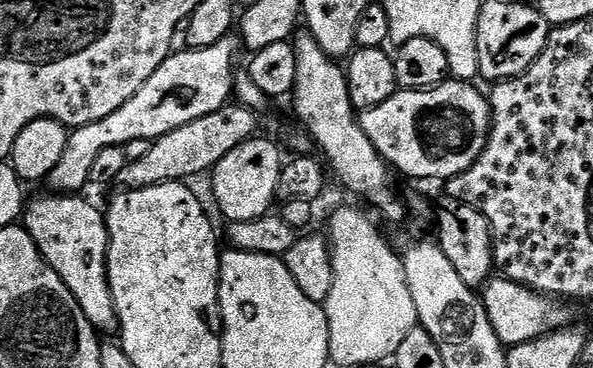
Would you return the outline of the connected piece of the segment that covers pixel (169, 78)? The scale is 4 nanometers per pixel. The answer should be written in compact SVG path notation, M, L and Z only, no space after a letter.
M227 35L224 39L212 43L212 47L203 49L186 47L183 48L183 53L171 52L170 56L164 59L164 63L160 63L160 67L156 67L156 71L152 71L152 79L148 79L148 83L144 83L144 87L140 87L140 91L136 91L136 95L132 95L132 99L128 99L128 103L124 103L124 107L120 107L120 111L112 111L112 115L108 115L108 119L88 123L84 127L73 130L67 136L64 155L60 155L60 163L56 163L56 167L52 167L48 178L48 185L54 188L51 190L58 195L81 194L82 188L91 184L92 163L96 163L96 155L100 155L100 151L104 151L104 147L124 146L132 140L152 142L157 137L168 135L168 131L176 131L176 127L184 127L188 123L192 123L204 115L212 115L222 108L232 97L232 84L236 75L234 52L237 49L240 49L239 42L233 36Z

